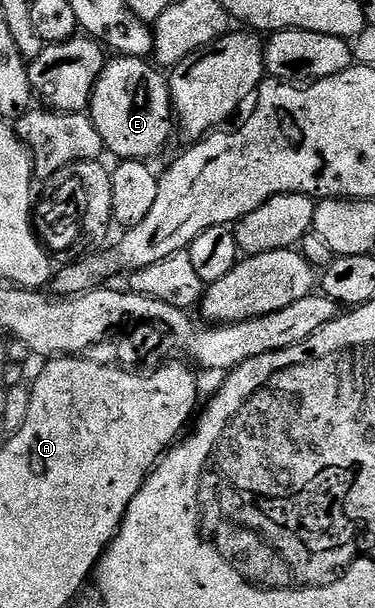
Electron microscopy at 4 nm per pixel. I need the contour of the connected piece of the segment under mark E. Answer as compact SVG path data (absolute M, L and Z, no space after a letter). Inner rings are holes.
M116 55L111 59L104 63L91 95L91 121L108 153L119 156L115 158L120 161L146 161L171 140L173 105L168 77L154 63L137 56Z

